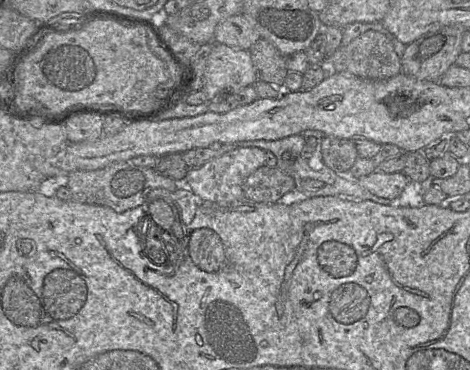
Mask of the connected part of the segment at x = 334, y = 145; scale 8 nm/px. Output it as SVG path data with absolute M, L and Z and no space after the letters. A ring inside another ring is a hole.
M325 137L321 142L321 153L326 167L338 174L348 175L358 158L353 140Z

